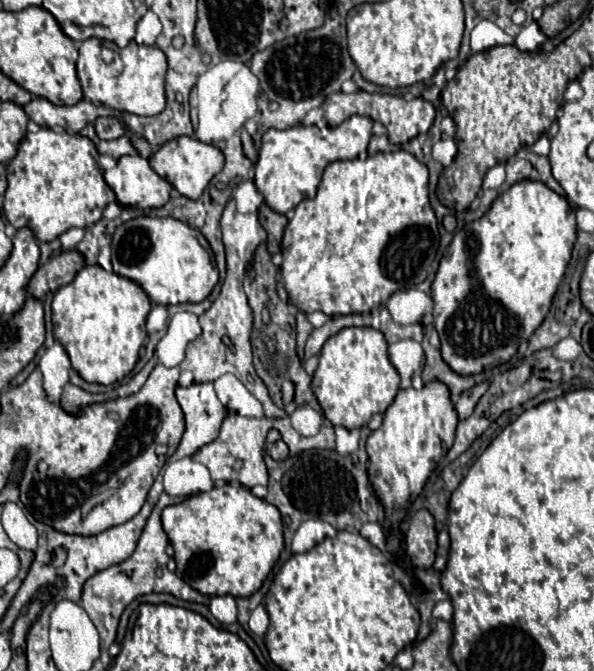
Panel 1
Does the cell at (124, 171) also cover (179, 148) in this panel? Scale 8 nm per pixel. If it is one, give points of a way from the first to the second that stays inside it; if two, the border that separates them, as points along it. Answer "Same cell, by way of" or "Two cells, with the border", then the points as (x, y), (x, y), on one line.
Two cells, with the border (149, 159), (150, 167), (160, 177), (166, 179), (172, 185), (173, 190)

